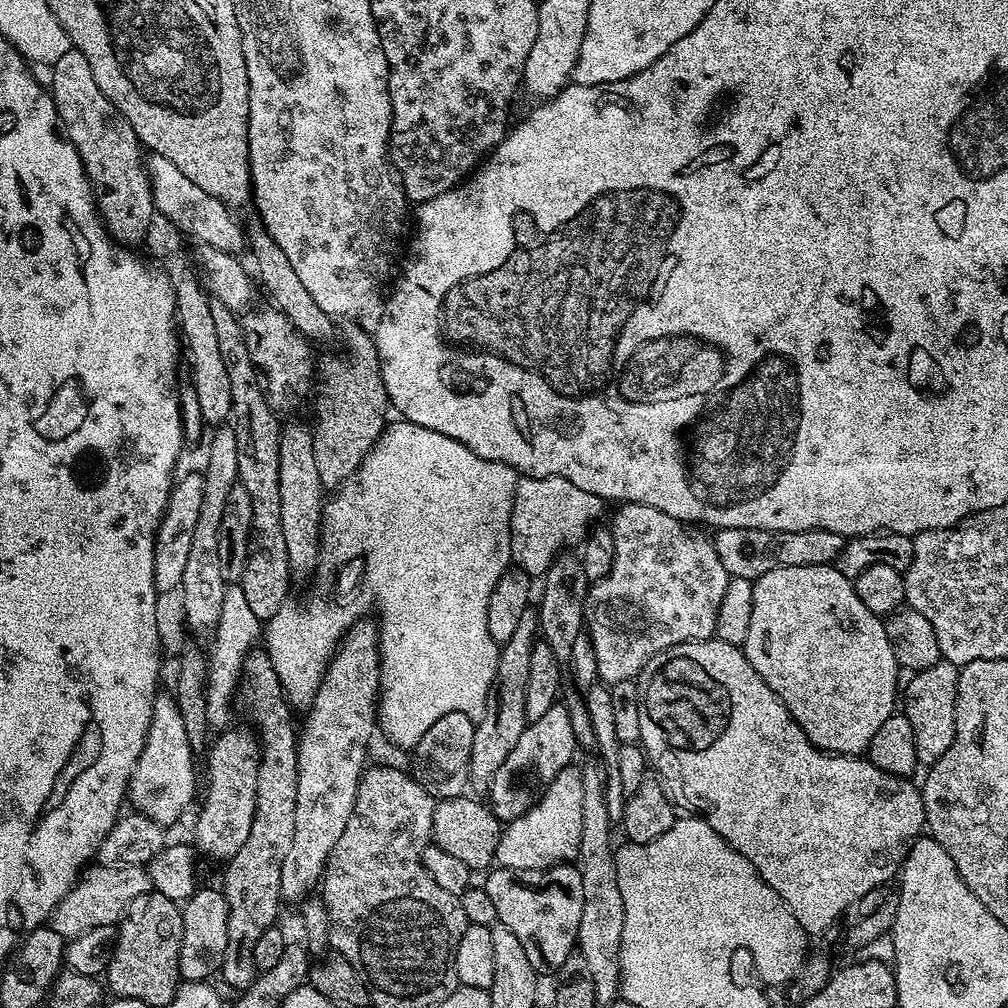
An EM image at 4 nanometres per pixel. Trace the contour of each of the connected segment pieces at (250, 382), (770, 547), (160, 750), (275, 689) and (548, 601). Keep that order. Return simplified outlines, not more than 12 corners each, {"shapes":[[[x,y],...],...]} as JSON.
{"shapes":[[[210,310],[230,377],[238,482],[254,502],[238,584],[267,622],[289,599],[278,442],[241,317]],[[721,528],[729,577],[755,581],[786,566],[832,564],[834,530]],[[157,695],[128,779],[137,813],[170,826],[197,799],[195,759],[171,695]],[[263,647],[244,659],[238,708],[258,733],[254,826],[227,861],[226,958],[235,990],[276,923],[294,842],[293,709]],[[560,552],[543,574],[542,640],[561,662],[585,631],[581,557]]]}

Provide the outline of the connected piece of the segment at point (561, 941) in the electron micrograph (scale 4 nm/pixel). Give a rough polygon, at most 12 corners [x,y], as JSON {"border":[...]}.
{"border":[[496,866],[482,887],[529,956],[560,969],[578,948],[579,867],[524,879]]}

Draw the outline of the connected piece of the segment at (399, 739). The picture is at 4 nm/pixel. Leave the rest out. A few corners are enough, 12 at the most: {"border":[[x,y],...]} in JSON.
{"border":[[396,418],[322,517],[380,610],[378,728],[481,720],[521,477]]}

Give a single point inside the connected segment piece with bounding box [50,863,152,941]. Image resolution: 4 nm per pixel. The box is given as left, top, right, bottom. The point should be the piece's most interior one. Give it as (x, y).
(101, 897)

